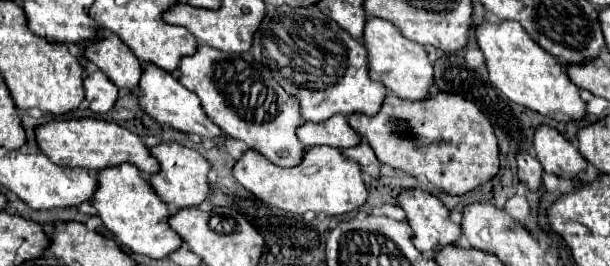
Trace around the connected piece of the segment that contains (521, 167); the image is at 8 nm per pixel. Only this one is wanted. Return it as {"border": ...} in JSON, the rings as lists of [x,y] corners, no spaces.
{"border":[[[518,152],[516,156],[516,162],[518,162],[518,178],[530,188],[530,190],[536,190],[542,182],[542,166],[540,162],[530,156],[528,152]]]}

